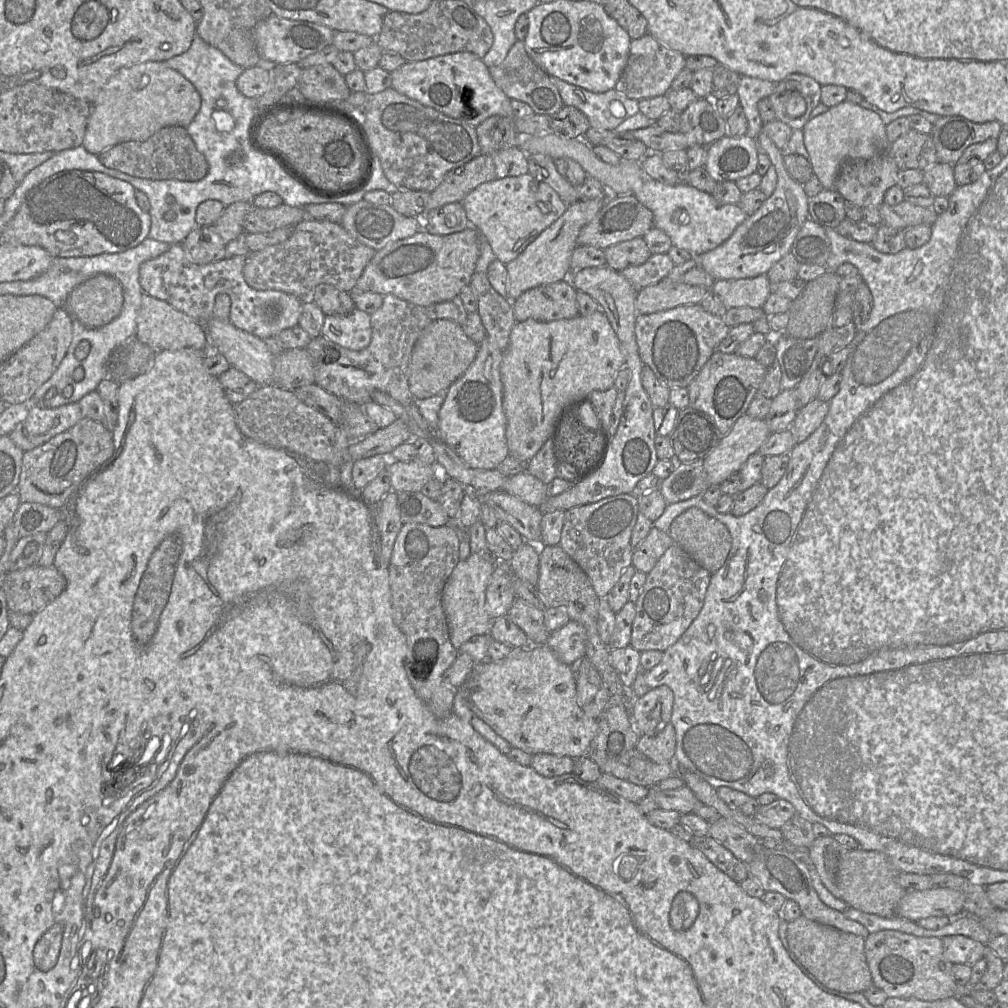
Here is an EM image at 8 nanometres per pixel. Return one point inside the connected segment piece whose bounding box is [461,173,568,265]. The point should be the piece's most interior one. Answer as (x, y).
(509, 213)

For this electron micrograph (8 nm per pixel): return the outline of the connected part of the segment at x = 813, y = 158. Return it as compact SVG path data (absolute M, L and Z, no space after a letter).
M846 100L810 119L803 127L803 140L813 175L827 190L835 190L837 176L846 161L874 158L891 145L886 141L886 125L879 115Z

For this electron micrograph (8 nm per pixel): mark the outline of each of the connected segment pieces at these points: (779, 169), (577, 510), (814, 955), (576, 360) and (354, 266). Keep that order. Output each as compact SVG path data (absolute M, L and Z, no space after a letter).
M762 131L756 138L759 150L767 154L777 174L777 185L773 194L760 208L734 231L723 244L698 257L699 264L712 278L733 280L753 278L767 274L769 269L791 250L796 235L809 219L808 197L803 186L787 172L783 154Z
M624 493L604 498L598 502L573 507L565 511L559 546L580 566L589 577L599 598L605 597L619 580L623 571L631 565L634 548L631 535L639 513L638 497Z
M804 916L788 922L786 939L788 953L819 988L835 996L838 992L864 993L872 985L872 976L865 956L865 939L827 926Z
M601 309L571 319L542 322L527 319L512 327L507 348L502 352L500 377L503 384L502 407L506 417L508 456L528 462L553 436L562 413L587 399L595 390L605 391L614 386L618 370L625 367L625 357L619 340Z
M306 218L294 227L292 235L283 243L250 252L245 261L243 276L246 283L255 290L279 290L308 300L315 287L321 283L331 284L345 292L353 291L375 253L374 249L354 239L341 224Z

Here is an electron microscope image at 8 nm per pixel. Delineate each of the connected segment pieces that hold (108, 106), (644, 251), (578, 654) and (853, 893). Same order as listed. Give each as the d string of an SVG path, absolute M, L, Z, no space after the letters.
M165 61L137 63L119 69L102 87L91 105L91 114L82 146L90 153L103 151L127 141L145 141L162 128L187 126L201 107L201 96L193 84L178 71L168 67Z
M643 237L610 246L605 250L606 266L620 272L645 263L652 255Z
M573 620L552 632L546 642L546 646L559 660L569 666L576 666L585 658L585 645L586 631L580 623Z
M830 835L816 837L809 846L809 857L824 886L838 899L844 901L849 907L868 914L880 917L896 916L896 909L906 890L898 883L898 872L888 861L885 855L876 851L866 851L861 848L850 849L835 840Z

